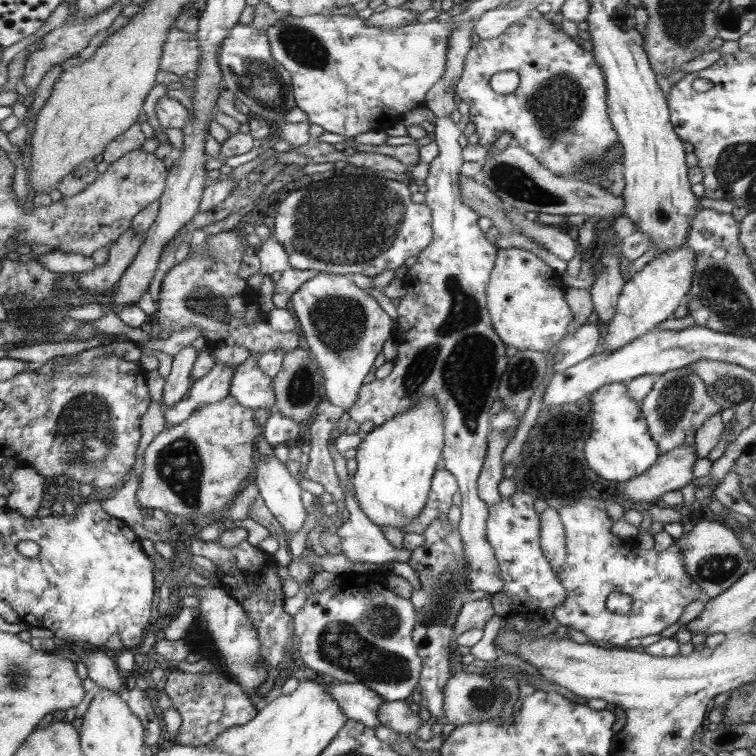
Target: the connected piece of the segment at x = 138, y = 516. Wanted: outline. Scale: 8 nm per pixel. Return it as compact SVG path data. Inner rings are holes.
M135 474L126 481L120 489L116 490L114 496L106 496L101 501L102 508L110 513L110 516L118 517L118 520L126 521L126 524L143 523L144 517L150 511L138 504L136 499L139 490L138 476Z

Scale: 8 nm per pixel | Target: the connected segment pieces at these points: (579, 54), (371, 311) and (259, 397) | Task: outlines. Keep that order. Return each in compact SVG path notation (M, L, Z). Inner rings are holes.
M522 18L496 38L479 39L464 57L464 71L456 85L458 101L464 101L469 108L469 117L476 125L481 145L492 146L504 132L512 133L513 142L534 155L544 168L562 178L582 179L582 172L594 162L600 162L608 148L616 142L615 128L608 120L606 100L606 78L602 67L576 39L558 29L558 24L546 18ZM498 72L520 74L518 88L512 94L493 92L489 85L492 75Z
M317 274L304 282L290 300L306 348L322 369L325 397L344 408L344 412L350 411L364 378L382 352L382 344L392 334L392 318L370 294L355 284L350 275Z
M250 356L234 370L230 380L230 394L246 408L274 410L274 381L257 366L257 356Z

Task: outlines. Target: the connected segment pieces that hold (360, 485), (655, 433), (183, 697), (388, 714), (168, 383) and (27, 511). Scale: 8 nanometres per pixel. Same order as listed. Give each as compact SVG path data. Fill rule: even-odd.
M434 395L422 397L414 407L398 413L393 419L379 427L375 426L372 431L364 434L357 446L355 456L357 470L351 481L354 484L359 507L380 528L388 525L402 530L402 525L408 525L414 517L422 514L424 504L429 502L430 480L435 475L436 462L440 460L442 446L445 446L444 435L444 415Z
M690 366L668 370L661 374L660 379L653 383L648 396L642 400L640 408L648 421L650 435L658 444L658 452L661 454L674 450L674 447L682 443L694 444L696 430L712 414L722 412L722 406L706 389L705 381L700 376L696 376L690 370Z
M172 667L165 677L164 691L172 699L173 708L180 712L181 726L173 738L175 745L206 747L229 729L244 727L257 716L250 696L240 685L231 682L220 670L205 676L192 676L190 672ZM200 685L200 688L196 688Z
M385 701L378 710L378 719L383 726L400 735L416 733L423 726L416 707L408 701Z
M188 344L174 356L173 364L170 366L171 371L164 379L163 385L162 403L166 407L181 403L188 397L190 382L192 382L190 375L198 354L199 352L193 344Z
M18 461L12 470L12 493L8 497L6 507L22 513L24 517L36 517L44 496L44 478L26 462Z

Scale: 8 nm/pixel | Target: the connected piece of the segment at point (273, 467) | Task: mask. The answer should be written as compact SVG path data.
M258 455L255 484L259 496L290 538L300 530L307 517L298 479L290 475L286 465L275 455Z

